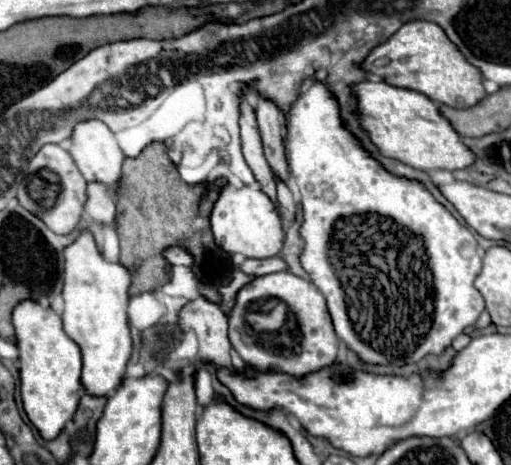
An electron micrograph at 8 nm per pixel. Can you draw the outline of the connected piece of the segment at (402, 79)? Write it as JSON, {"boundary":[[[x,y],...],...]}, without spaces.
{"boundary":[[[409,21],[387,41],[371,49],[361,63],[365,73],[381,77],[385,83],[401,89],[413,89],[427,95],[435,103],[443,103],[455,109],[473,107],[487,93],[481,85],[483,77],[477,67],[469,65],[459,49],[447,39],[443,29],[429,21]]]}

